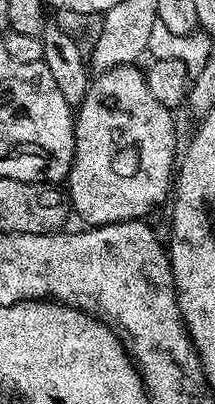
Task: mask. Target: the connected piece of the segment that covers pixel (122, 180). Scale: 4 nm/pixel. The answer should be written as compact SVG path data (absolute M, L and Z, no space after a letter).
M122 66L100 73L90 83L83 102L75 108L73 169L67 177L67 199L75 216L86 220L84 223L89 226L118 224L148 217L148 212L155 211L165 199L166 203L171 196L177 160L173 118L170 109L151 98L140 67Z

